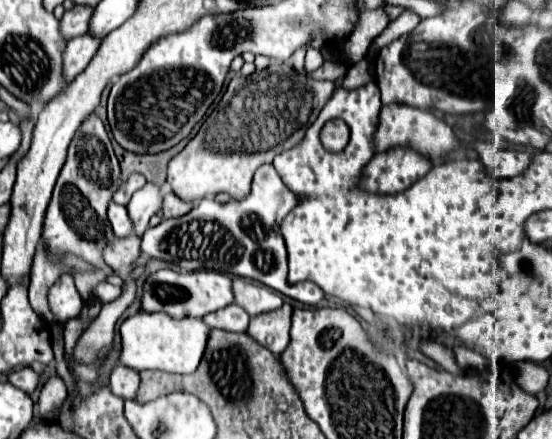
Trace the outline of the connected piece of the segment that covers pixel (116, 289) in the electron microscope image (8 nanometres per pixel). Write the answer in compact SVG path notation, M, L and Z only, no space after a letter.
M108 282L96 286L96 298L102 300L102 302L116 300L120 294L122 294L122 288L120 288L120 286L112 286L112 284L108 284Z

